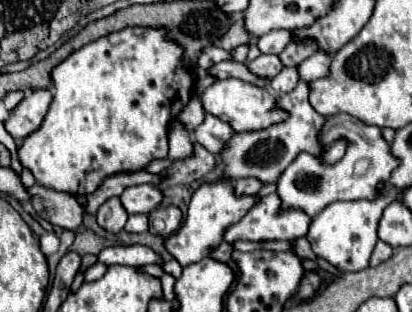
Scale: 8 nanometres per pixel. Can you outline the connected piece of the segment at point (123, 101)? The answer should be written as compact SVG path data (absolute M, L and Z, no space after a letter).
M130 28L106 34L60 62L52 70L52 102L42 126L18 144L18 160L44 188L74 196L94 192L104 178L118 172L138 172L152 158L168 154L168 124L188 104L194 90L194 74L182 62L182 48L166 40L166 30Z

